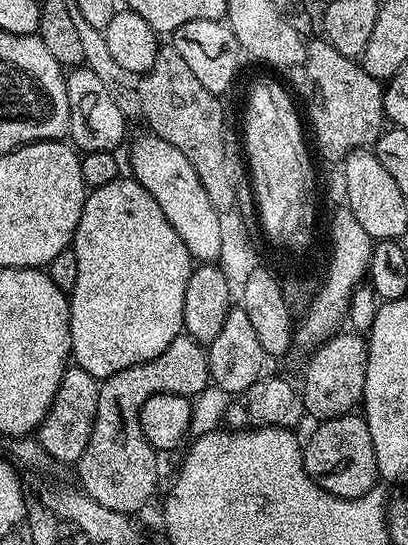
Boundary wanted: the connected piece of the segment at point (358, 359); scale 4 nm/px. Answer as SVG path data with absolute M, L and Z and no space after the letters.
M346 334L334 335L310 354L313 356L305 369L305 384L299 387L301 405L319 421L350 414L356 408L353 406L356 403L358 406L365 398L369 345L364 334Z

